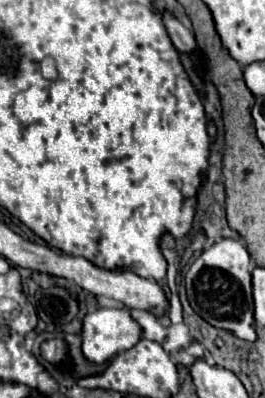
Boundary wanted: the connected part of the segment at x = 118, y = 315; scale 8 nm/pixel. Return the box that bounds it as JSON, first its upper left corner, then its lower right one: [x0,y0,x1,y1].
[83,308,141,364]

